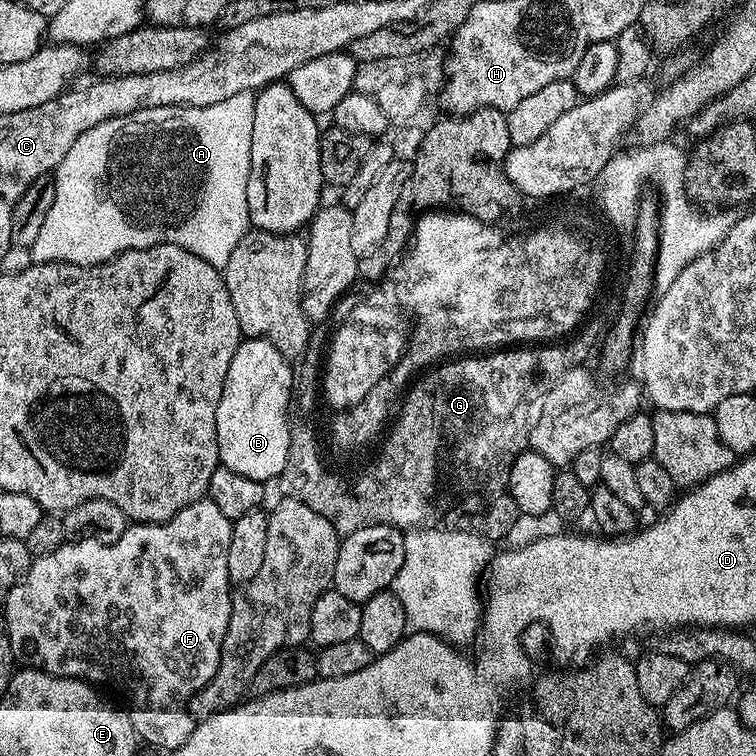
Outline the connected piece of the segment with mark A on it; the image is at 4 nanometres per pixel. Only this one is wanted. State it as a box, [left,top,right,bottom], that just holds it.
[32,92,255,270]

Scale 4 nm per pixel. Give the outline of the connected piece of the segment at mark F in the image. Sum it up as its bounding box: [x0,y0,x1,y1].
[2,498,233,750]

